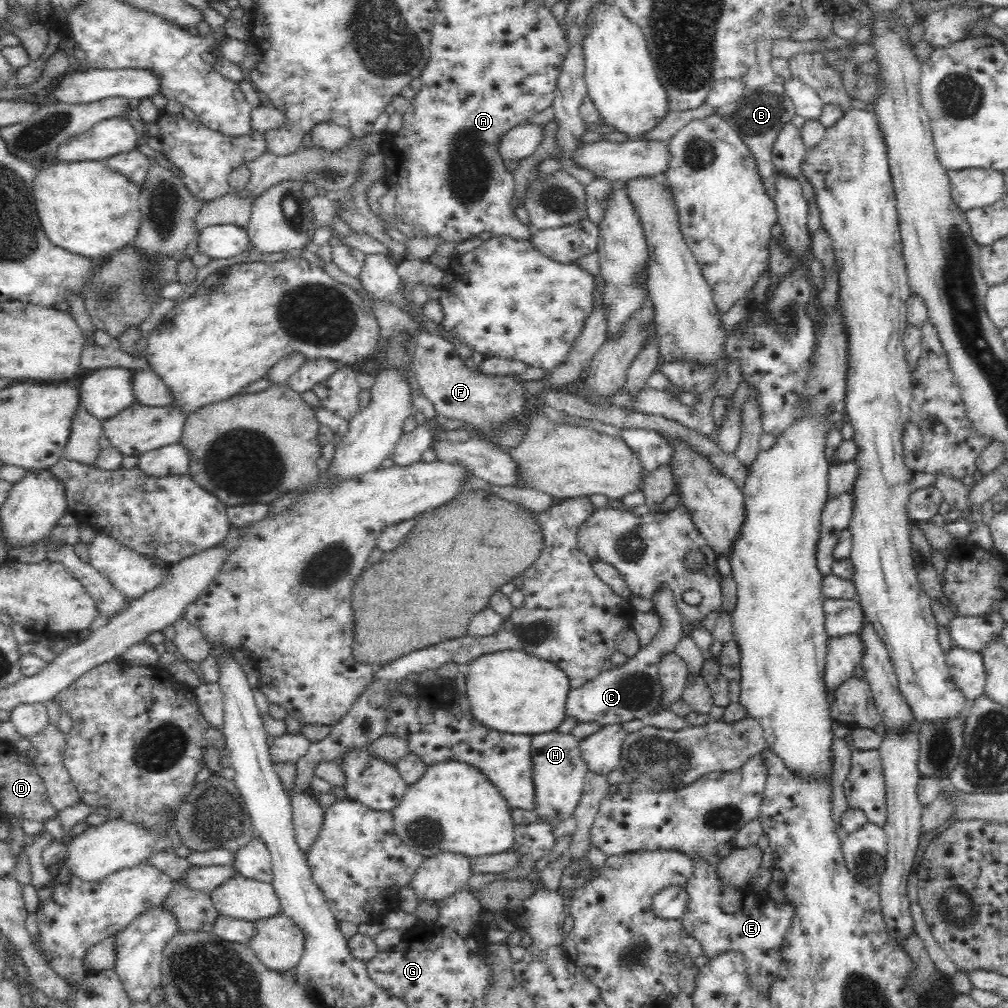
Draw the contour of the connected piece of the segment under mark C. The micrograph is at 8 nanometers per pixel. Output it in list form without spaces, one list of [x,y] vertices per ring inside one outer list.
[[[665,586],[652,592],[653,608],[661,618],[660,630],[650,644],[641,647],[621,666],[602,671],[595,679],[589,680],[578,688],[571,688],[566,694],[564,711],[566,717],[577,723],[597,723],[601,726],[618,725],[634,719],[642,719],[660,704],[660,681],[658,681],[658,664],[660,659],[672,652],[683,634],[680,611],[676,608],[674,593]]]

